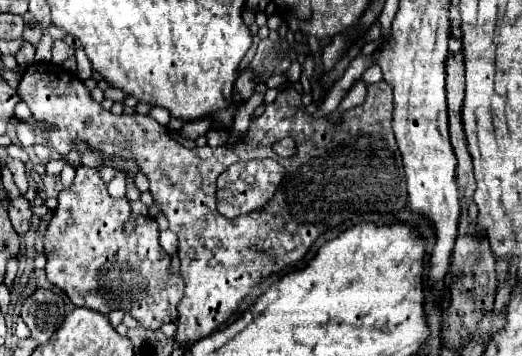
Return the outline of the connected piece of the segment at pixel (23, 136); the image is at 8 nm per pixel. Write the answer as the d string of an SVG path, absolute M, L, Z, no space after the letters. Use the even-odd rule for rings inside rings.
M18 120L18 124L16 124L16 136L18 136L22 146L32 146L36 142L34 130L26 122L22 122L22 120Z

